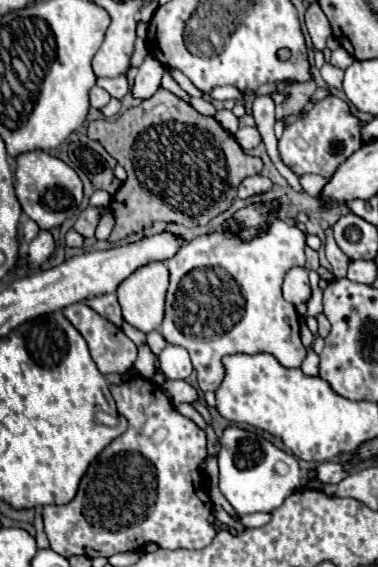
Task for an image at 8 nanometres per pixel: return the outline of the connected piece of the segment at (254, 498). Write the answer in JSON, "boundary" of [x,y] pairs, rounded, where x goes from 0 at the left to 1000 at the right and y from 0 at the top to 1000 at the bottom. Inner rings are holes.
{"boundary":[[[601,753],[585,771],[579,795],[579,862],[627,905],[722,901],[796,859],[796,827],[775,802],[733,792],[717,778],[669,760]]]}

